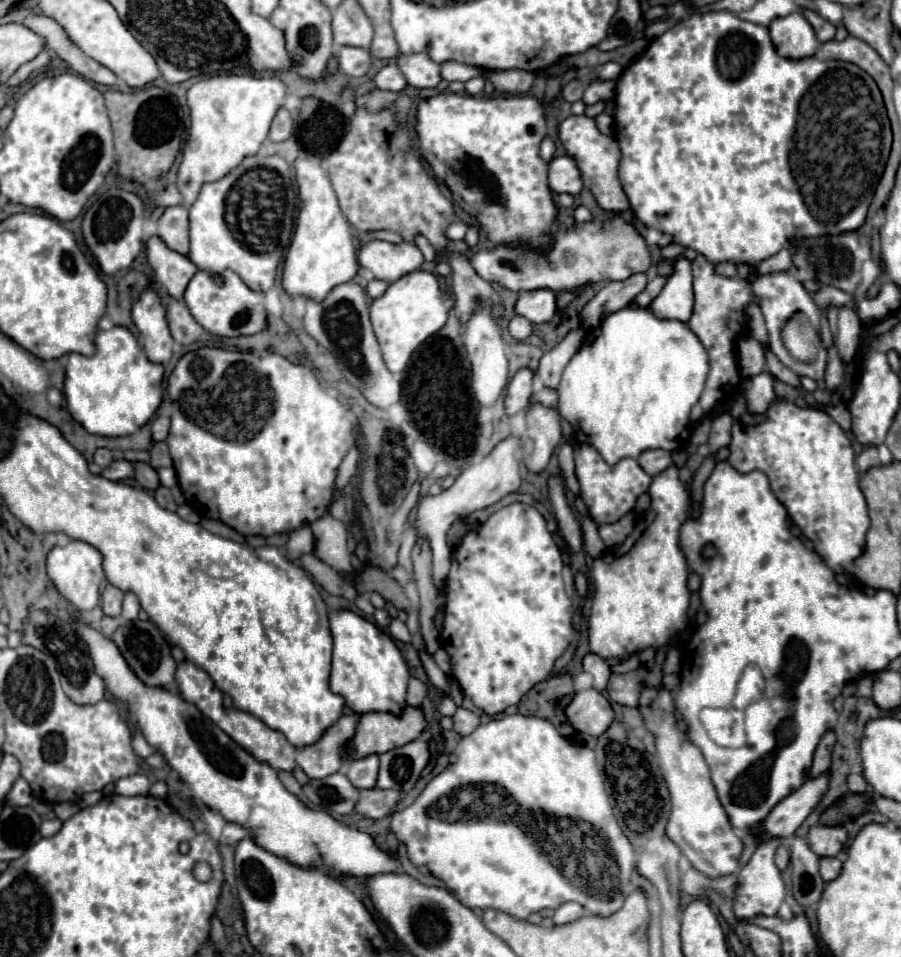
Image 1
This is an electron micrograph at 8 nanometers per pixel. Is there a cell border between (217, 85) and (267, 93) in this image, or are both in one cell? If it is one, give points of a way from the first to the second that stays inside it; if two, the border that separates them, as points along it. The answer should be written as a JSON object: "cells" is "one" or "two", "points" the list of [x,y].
{"cells":"one","points":[[242,85]]}

